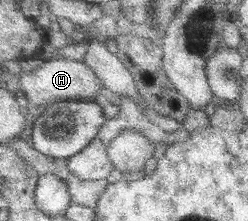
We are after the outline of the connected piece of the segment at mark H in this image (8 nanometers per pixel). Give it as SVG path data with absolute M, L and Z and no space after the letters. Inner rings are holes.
M50 60L42 68L34 70L34 74L22 76L22 88L26 90L30 102L44 104L58 103L59 101L97 101L100 90L105 86L100 77L90 68L84 60Z

